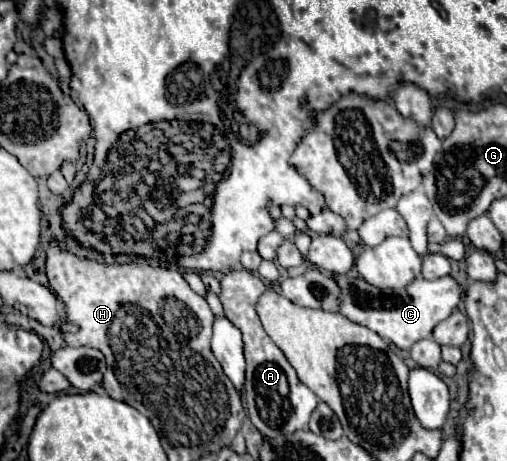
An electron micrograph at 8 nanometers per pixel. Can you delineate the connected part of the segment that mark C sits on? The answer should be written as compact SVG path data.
M355 272L337 274L333 278L341 286L341 300L343 300L341 312L349 320L371 328L381 338L389 340L391 344L395 344L397 348L403 348L403 350L409 350L411 344L421 338L429 338L433 328L441 320L449 318L449 314L453 314L453 310L457 310L461 298L463 298L463 290L453 276L445 276L445 278L437 278L437 280L417 278L401 292L397 292L397 290L383 292L383 290L367 284Z

